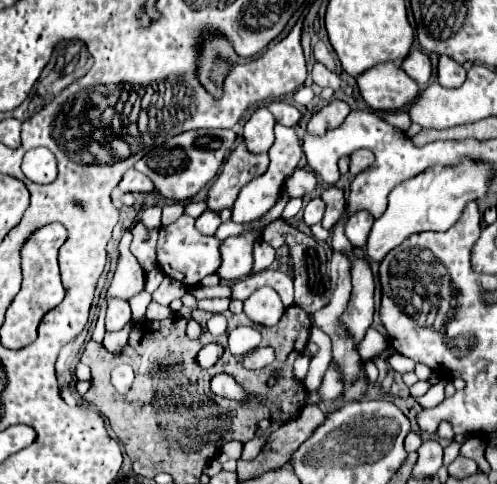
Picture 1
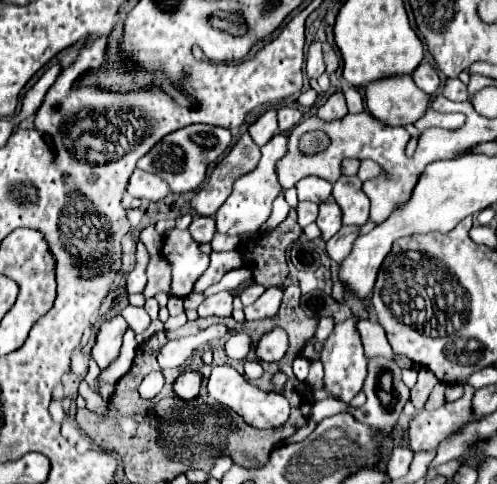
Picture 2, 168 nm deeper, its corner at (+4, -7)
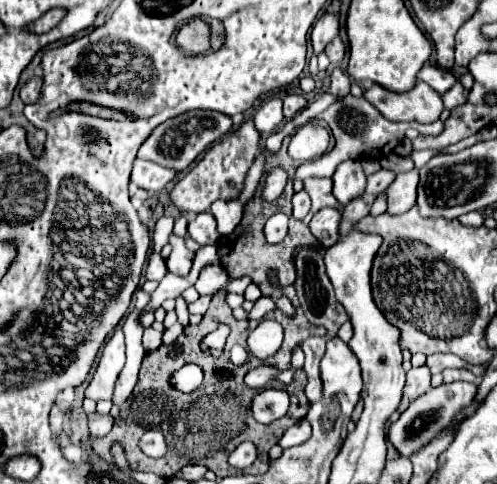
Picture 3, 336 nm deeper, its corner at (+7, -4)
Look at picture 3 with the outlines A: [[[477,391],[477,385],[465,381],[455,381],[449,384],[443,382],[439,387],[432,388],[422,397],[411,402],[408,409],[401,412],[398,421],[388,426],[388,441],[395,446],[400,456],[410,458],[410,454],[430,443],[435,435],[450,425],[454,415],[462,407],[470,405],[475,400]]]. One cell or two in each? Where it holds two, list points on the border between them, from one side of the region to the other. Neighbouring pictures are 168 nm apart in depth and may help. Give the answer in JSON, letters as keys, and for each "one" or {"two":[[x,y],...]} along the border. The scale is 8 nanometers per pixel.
{"A":"one"}

